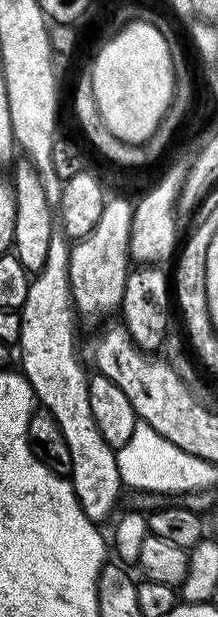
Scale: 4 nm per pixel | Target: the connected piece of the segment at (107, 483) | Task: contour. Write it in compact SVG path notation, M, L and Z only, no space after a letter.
M55 235L51 238L48 257L44 267L31 277L29 295L25 295L25 303L19 313L21 319L21 335L17 342L17 361L20 361L21 372L31 384L35 392L35 400L42 408L47 409L53 419L65 434L65 443L69 443L69 455L73 455L73 467L69 480L85 515L96 523L104 523L111 517L115 504L119 501L119 492L124 492L121 471L118 470L116 450L109 443L105 443L105 435L97 428L97 419L93 419L93 407L89 407L89 373L83 370L83 361L79 358L79 345L75 342L75 317L77 310L75 301L71 297L71 284L69 283L69 241L66 236Z

